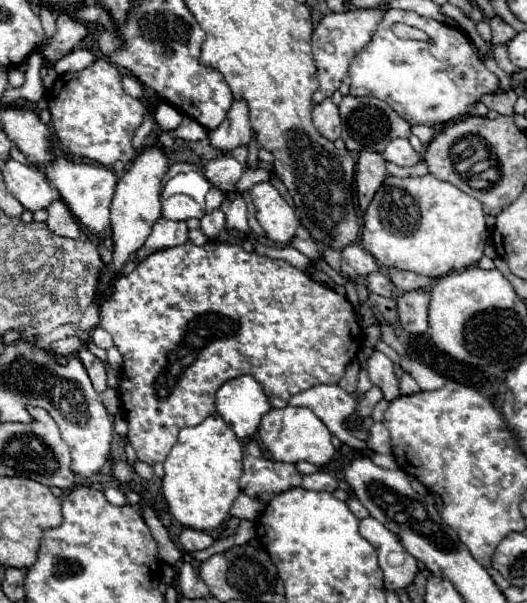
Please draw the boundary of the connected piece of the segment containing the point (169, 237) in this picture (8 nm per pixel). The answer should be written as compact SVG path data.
M160 217L150 233L150 241L146 241L146 245L136 251L136 257L146 257L152 251L162 251L174 245L182 245L188 241L188 227L184 221L168 221L164 217Z

